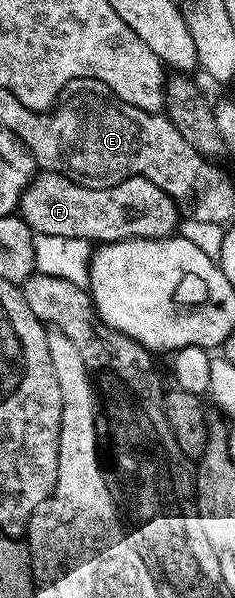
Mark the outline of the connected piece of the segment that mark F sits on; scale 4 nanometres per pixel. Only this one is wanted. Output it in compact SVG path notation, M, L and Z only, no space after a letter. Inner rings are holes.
M42 171L22 192L17 212L34 234L64 235L91 243L169 237L180 222L178 204L143 177L129 177L107 189L93 189L59 173Z

